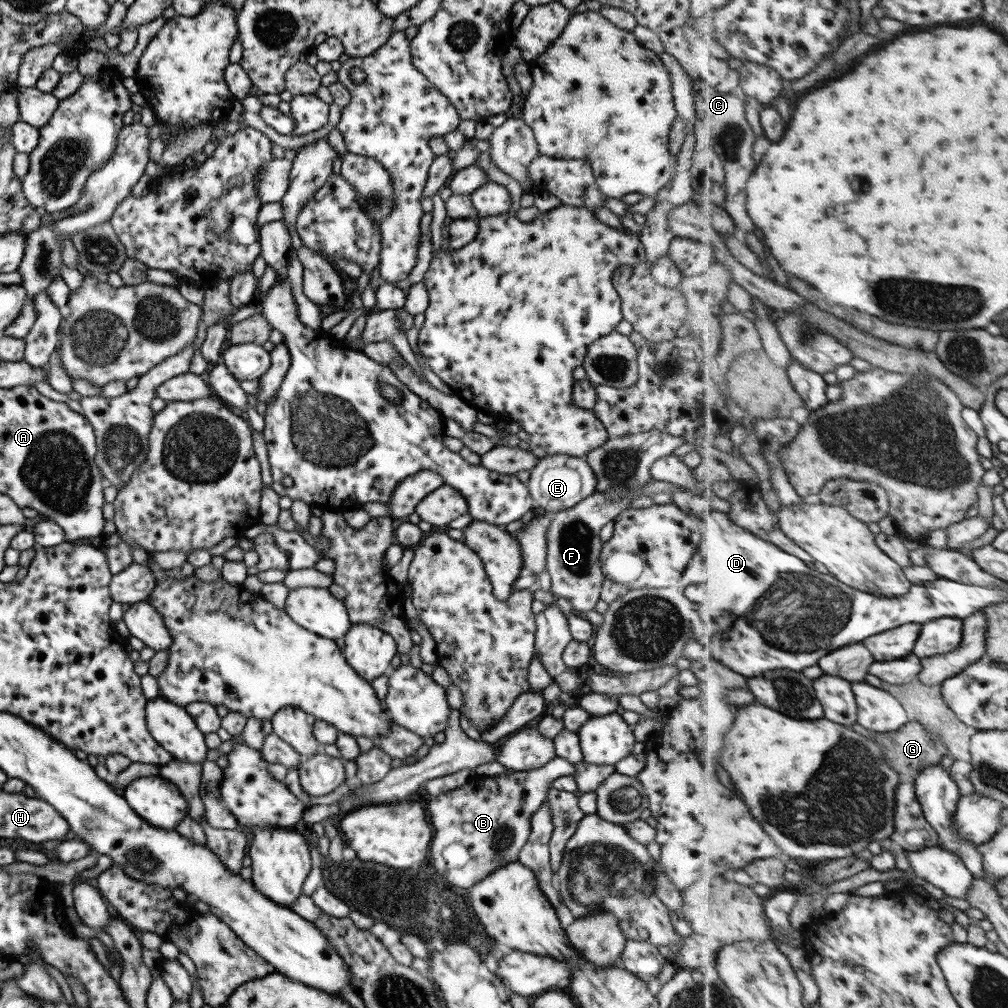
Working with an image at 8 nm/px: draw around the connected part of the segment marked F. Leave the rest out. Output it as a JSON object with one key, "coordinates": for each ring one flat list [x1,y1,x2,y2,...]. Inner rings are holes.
{"coordinates":[[649,480,637,492,629,494,623,500,607,500,607,496,594,492,580,500,571,508,557,511,551,515,551,524,545,532,546,556,545,569,550,576,550,592,553,597,565,598,571,604,573,613,582,615,594,608,600,595,600,588,604,581,599,568,599,552,602,548,599,530,603,524,609,524,623,509,629,506,633,495,645,494,652,496,657,492,675,492,677,485]]}

